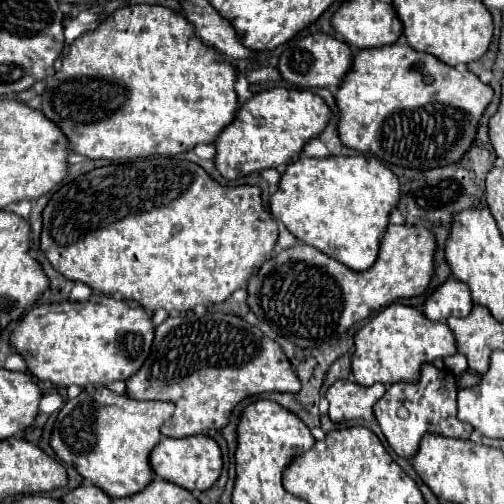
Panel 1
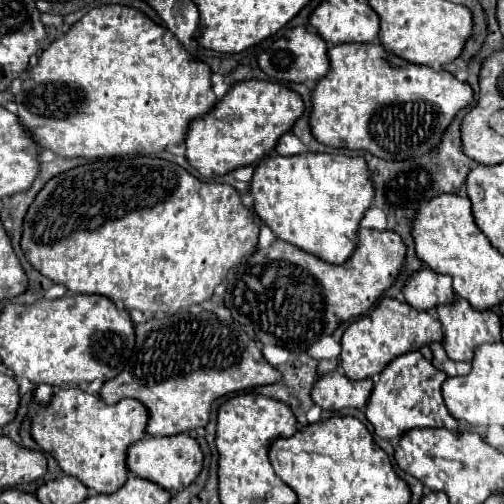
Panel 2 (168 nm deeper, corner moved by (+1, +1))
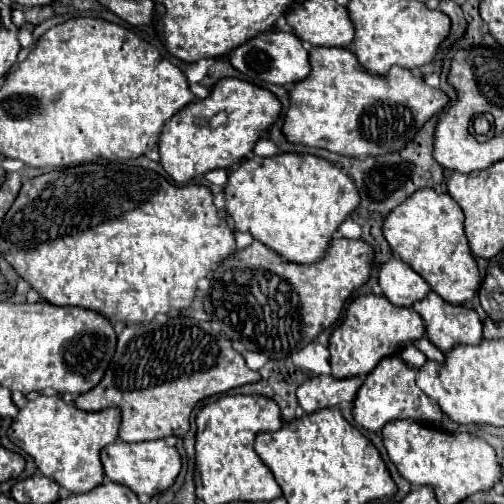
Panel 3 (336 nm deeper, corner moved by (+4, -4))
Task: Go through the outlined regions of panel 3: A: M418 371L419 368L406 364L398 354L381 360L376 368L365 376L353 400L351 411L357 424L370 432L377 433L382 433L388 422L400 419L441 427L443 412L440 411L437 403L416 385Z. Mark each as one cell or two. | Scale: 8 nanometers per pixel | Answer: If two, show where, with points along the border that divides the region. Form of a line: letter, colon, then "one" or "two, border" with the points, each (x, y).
A: one

